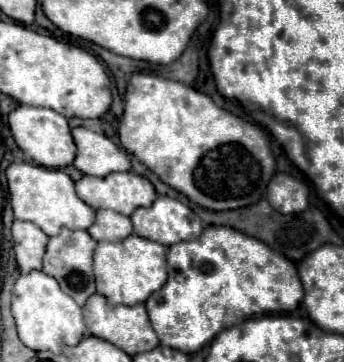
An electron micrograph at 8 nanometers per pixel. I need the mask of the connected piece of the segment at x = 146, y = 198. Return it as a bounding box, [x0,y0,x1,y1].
[76,171,156,215]

